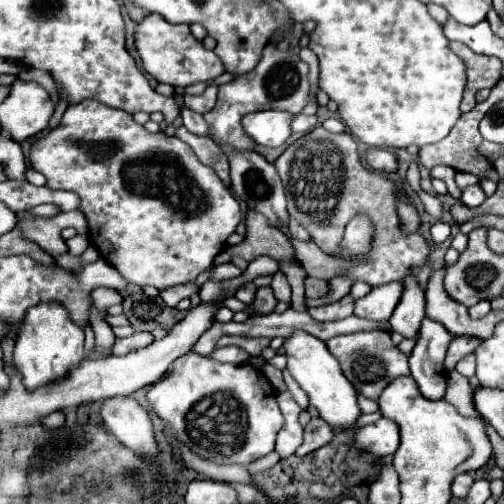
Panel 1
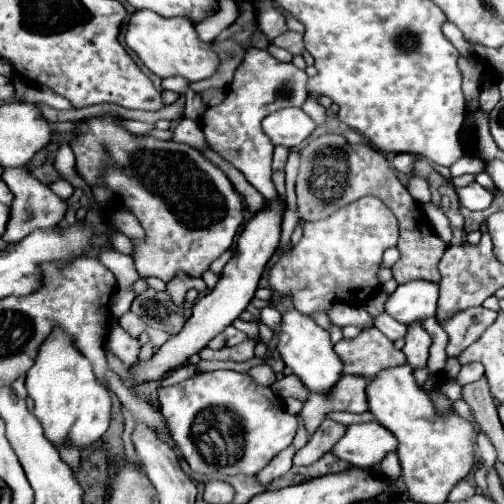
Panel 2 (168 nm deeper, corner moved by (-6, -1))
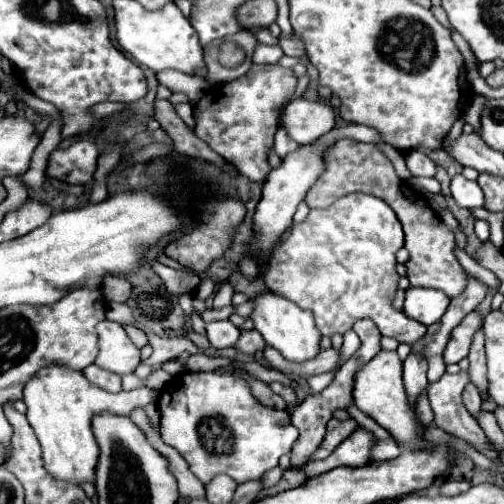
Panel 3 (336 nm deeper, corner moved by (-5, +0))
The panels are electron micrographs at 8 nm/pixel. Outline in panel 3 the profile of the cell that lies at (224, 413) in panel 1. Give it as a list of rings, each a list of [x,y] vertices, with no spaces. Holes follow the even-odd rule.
[[[185,372],[173,376],[173,380],[159,392],[159,412],[163,442],[173,446],[187,460],[191,472],[203,484],[209,484],[217,474],[227,474],[239,484],[259,480],[263,472],[279,464],[279,458],[287,454],[297,440],[297,428],[291,424],[291,414],[259,404],[253,398],[247,382],[231,374]]]

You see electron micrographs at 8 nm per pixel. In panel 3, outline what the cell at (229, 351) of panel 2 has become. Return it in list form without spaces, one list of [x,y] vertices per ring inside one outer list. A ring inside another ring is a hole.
[[[193,354],[185,362],[187,370],[193,370],[193,372],[211,372],[217,366],[227,366],[227,364],[229,364],[227,358],[211,358],[205,354]]]

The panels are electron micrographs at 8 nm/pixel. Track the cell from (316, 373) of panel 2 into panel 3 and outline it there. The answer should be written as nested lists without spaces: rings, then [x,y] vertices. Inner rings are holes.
[[[259,292],[251,302],[253,302],[253,312],[249,318],[253,320],[255,330],[263,336],[267,346],[275,348],[277,352],[283,354],[283,358],[293,360],[293,362],[311,360],[319,354],[321,334],[315,328],[311,312],[301,310],[297,304],[293,304],[291,300],[275,294],[275,292]]]

